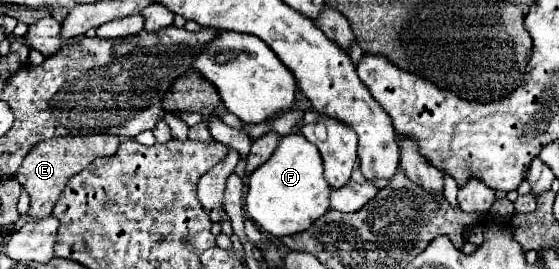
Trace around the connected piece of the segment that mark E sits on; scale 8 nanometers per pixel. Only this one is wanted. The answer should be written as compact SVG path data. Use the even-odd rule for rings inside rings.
M88 134L88 136L66 136L66 138L52 138L38 142L28 156L24 158L20 170L16 172L18 182L24 186L24 190L30 196L30 210L28 214L32 218L48 218L52 214L52 208L64 190L66 182L78 174L84 166L88 166L92 160L102 156L116 154L120 146L120 138L112 134Z

